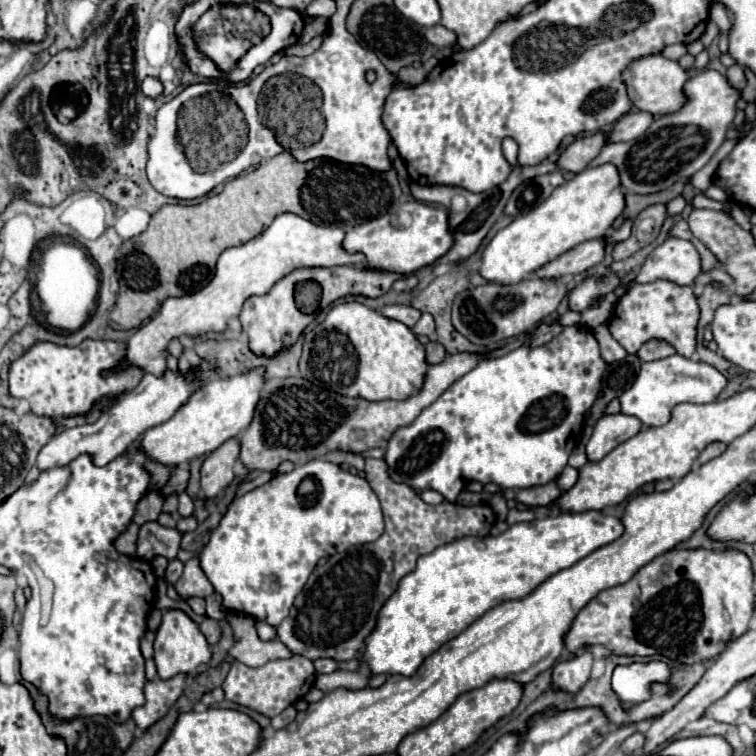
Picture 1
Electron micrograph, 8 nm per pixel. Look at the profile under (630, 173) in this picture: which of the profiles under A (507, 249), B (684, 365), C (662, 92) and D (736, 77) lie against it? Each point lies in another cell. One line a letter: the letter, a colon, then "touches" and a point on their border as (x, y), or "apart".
A: touches (616, 170)
B: apart
C: touches (683, 97)
D: touches (730, 83)

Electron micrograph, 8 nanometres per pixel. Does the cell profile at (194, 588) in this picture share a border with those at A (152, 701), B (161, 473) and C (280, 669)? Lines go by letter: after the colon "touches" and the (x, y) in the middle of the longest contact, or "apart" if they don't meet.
A: apart
B: apart
C: apart

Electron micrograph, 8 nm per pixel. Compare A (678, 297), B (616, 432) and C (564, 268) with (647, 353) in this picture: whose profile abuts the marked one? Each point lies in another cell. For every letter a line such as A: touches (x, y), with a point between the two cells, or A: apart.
A: touches (657, 338)
B: apart
C: apart

